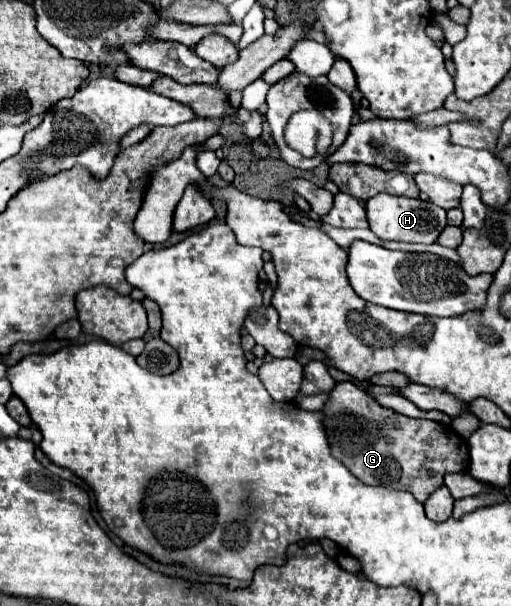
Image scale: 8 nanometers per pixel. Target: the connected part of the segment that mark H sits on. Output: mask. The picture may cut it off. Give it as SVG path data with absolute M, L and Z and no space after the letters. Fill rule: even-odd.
M379 193L365 203L365 209L367 209L371 231L383 241L433 243L447 225L443 209L423 199L409 199L409 197L395 197L389 193Z

